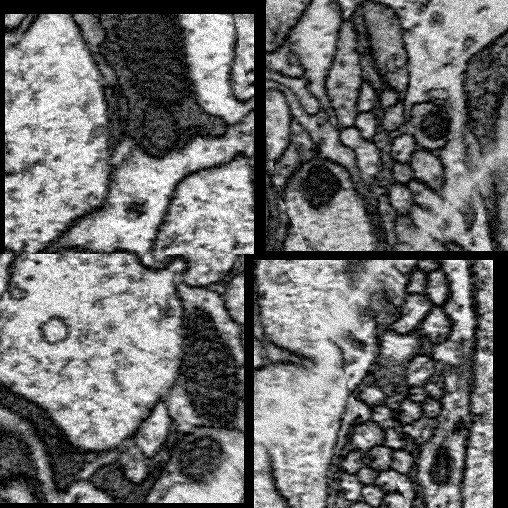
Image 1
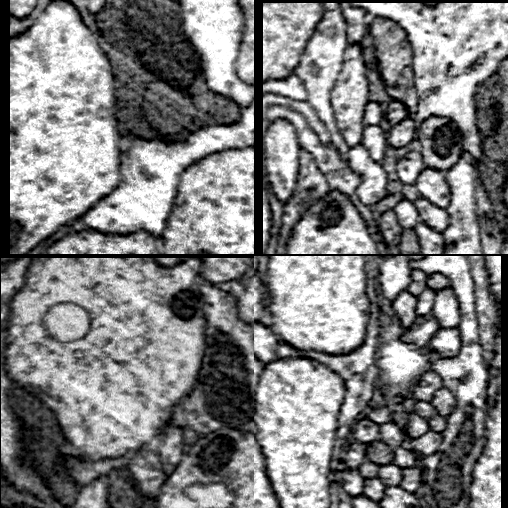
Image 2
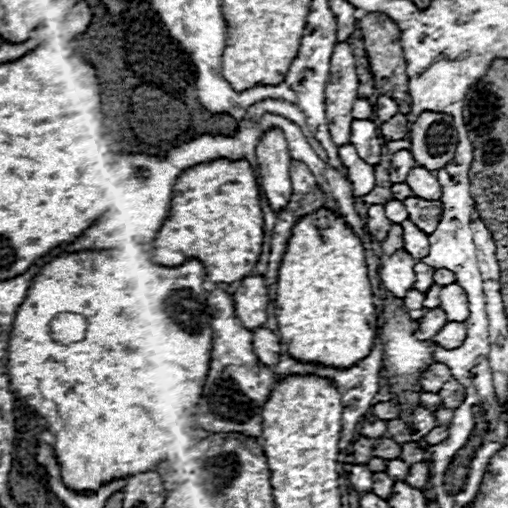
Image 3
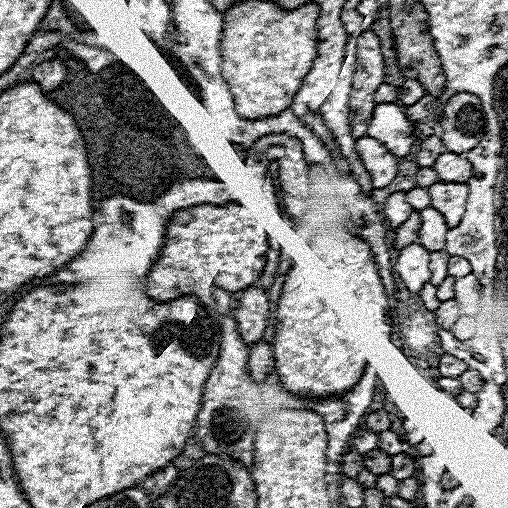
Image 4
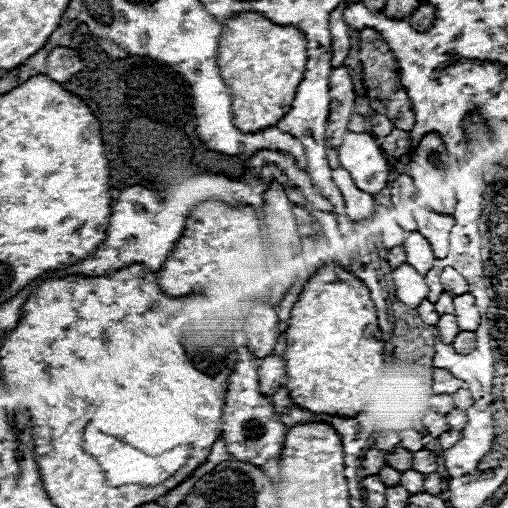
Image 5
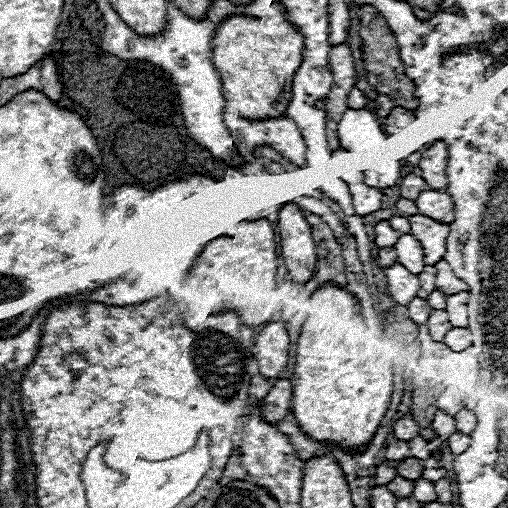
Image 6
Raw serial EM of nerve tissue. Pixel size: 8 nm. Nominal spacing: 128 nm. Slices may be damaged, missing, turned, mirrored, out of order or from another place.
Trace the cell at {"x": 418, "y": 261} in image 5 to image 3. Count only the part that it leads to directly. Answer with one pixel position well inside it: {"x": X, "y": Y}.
{"x": 416, "y": 243}

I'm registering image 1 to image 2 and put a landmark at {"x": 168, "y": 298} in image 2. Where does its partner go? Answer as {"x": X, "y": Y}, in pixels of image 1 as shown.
{"x": 155, "y": 308}

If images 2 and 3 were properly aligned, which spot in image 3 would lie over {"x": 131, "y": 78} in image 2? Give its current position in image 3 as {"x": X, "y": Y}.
{"x": 119, "y": 73}

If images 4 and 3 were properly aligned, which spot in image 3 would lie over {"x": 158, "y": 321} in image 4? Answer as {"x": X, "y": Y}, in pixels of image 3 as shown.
{"x": 168, "y": 296}

